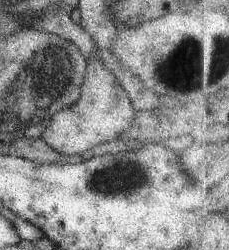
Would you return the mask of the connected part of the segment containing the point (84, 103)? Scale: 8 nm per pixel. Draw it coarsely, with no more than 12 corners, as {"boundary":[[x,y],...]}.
{"boundary":[[100,58],[80,97],[41,136],[52,149],[88,156],[136,115]]}

